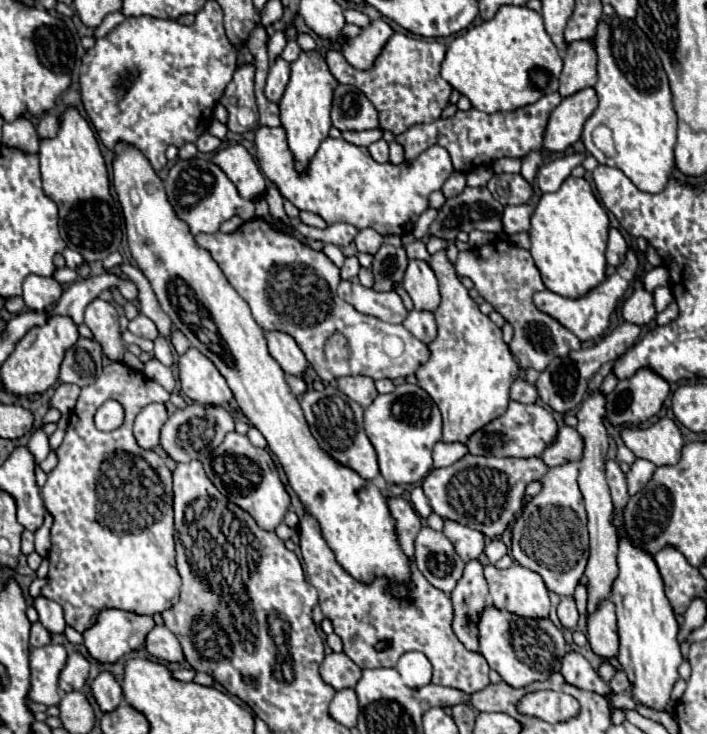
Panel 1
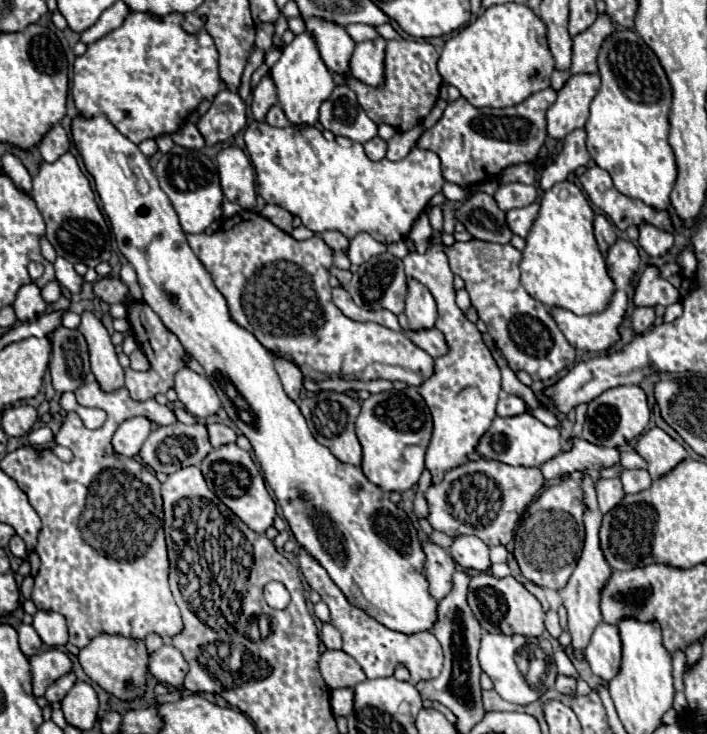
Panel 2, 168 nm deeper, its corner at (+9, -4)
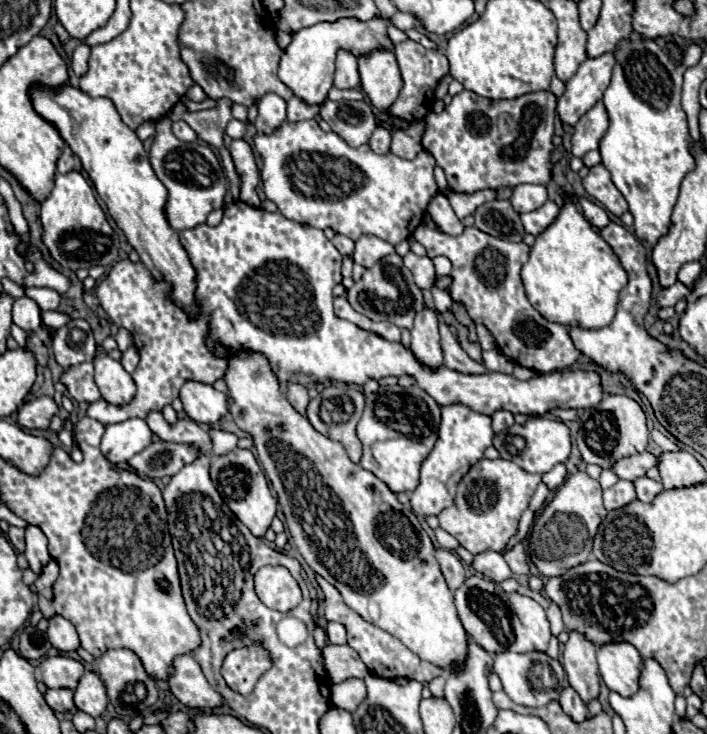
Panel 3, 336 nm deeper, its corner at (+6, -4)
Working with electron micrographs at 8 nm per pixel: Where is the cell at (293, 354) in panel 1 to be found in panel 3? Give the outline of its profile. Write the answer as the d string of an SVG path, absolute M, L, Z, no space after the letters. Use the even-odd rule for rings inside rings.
M288 384L286 396L288 396L288 402L294 406L294 410L300 412L302 416L306 416L306 406L308 406L308 402L310 402L306 388L300 386L300 384Z

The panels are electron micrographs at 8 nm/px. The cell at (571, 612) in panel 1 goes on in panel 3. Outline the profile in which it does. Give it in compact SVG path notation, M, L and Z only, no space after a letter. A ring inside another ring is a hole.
M550 604L548 610L546 610L546 618L550 622L550 628L552 628L552 634L560 634L564 630L564 624L562 624L562 614L560 614L560 608L556 604Z

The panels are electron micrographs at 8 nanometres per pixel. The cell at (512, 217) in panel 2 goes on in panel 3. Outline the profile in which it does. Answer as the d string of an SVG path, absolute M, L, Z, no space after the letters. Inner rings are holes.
M548 200L542 208L538 208L534 212L520 214L520 218L522 218L524 230L528 234L538 236L540 232L544 232L544 228L548 228L548 224L552 224L552 220L556 220L558 212L560 212L560 206L556 202L552 202L552 200Z

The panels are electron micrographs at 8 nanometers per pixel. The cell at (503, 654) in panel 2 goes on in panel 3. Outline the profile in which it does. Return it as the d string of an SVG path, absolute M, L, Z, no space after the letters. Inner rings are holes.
M502 652L494 656L494 672L500 676L504 692L522 706L544 706L552 700L558 700L560 692L564 690L564 670L558 662L550 660L546 654L542 652L528 652L528 654L516 654L516 652ZM536 666L544 666L548 670L552 670L552 674L548 674L548 684L544 686L544 680L540 674L536 674Z

